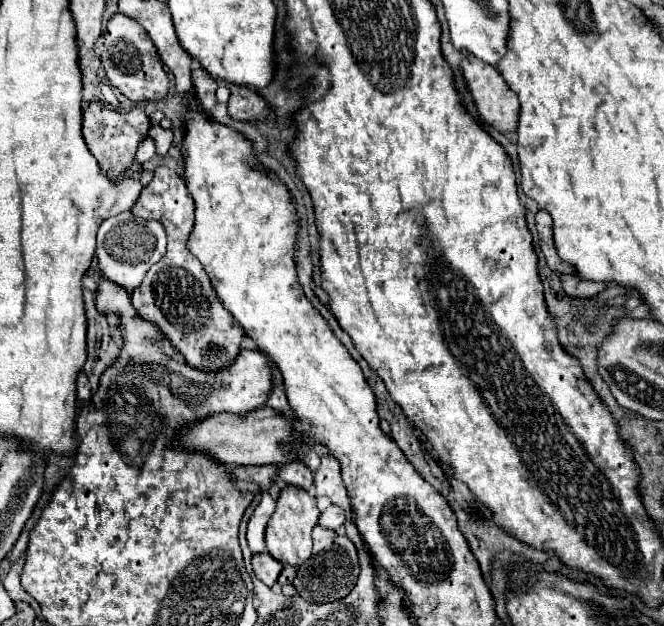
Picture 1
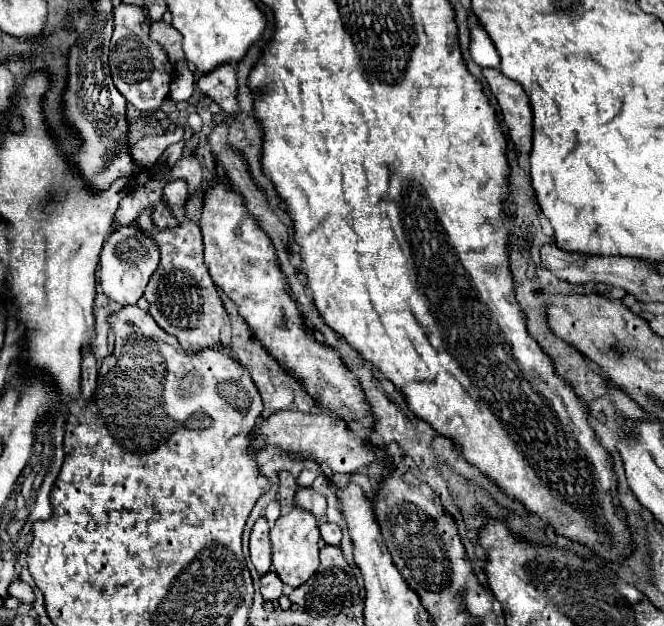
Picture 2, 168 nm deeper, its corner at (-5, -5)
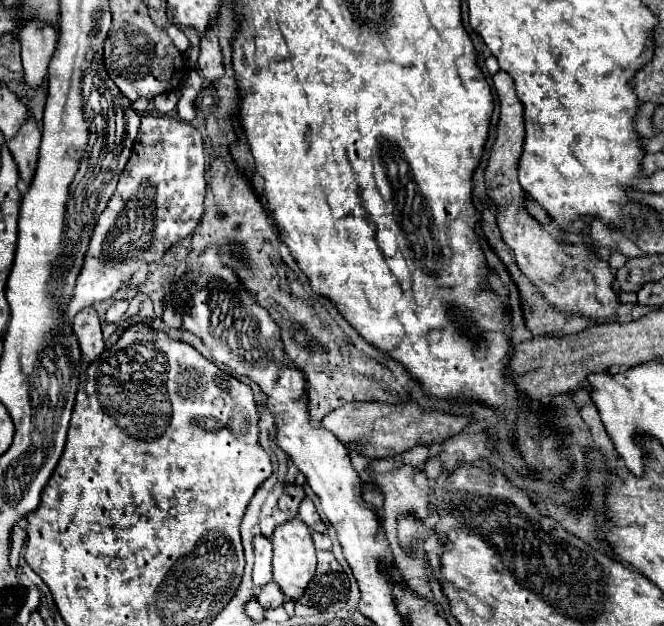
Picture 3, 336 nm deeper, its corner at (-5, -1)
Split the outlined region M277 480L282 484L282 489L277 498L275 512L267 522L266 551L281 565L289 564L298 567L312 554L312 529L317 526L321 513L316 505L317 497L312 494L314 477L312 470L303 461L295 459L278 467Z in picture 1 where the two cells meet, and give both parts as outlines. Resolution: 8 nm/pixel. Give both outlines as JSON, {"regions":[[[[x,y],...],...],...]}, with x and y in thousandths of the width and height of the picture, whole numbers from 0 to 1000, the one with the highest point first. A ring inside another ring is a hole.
{"regions":[[[[452,733],[422,743],[417,751],[417,767],[425,775],[450,776],[450,781],[465,786],[470,786],[473,772],[470,751]]],[[[425,775],[414,818],[402,834],[399,848],[401,880],[423,903],[449,906],[467,891],[471,877],[470,845],[477,840],[483,819],[476,802],[477,794],[470,786],[450,781],[450,776]]]]}

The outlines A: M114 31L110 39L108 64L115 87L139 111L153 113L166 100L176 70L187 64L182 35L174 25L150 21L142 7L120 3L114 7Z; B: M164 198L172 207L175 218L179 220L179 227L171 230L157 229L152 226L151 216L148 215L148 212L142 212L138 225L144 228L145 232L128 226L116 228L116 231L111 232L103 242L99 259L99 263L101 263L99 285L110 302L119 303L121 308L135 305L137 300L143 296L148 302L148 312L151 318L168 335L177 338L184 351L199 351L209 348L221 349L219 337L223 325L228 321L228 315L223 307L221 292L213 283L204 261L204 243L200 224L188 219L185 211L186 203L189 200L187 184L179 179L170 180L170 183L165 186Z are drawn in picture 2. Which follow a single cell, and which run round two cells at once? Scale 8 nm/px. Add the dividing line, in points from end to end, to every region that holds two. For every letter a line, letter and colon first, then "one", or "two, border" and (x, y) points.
A: two, border (150, 21), (149, 37), (161, 45), (166, 51), (168, 60), (177, 68)
B: two, border (144, 232), (147, 232), (155, 241), (159, 259), (143, 291), (143, 295)

